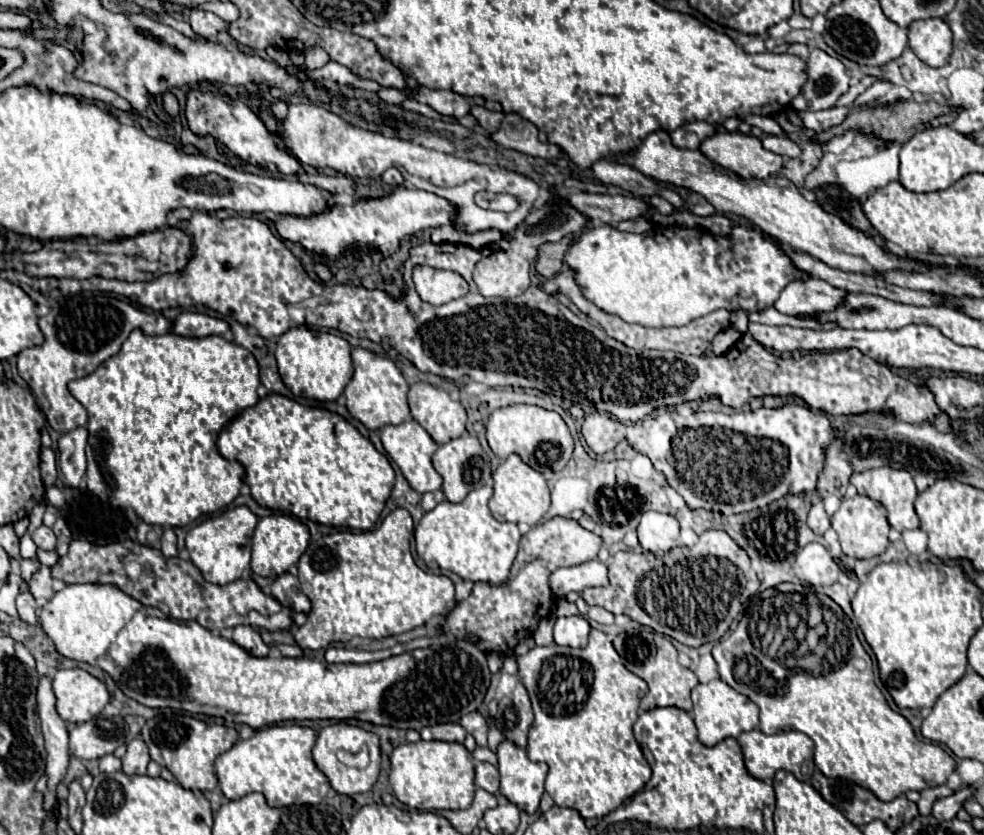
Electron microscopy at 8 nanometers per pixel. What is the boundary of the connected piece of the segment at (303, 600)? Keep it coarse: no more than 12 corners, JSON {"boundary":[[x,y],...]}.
{"boundary":[[290,572],[272,582],[272,596],[294,612],[310,612],[310,600]]}

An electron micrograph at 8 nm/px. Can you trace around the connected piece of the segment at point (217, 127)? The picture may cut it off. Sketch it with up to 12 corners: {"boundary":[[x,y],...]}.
{"boundary":[[188,92],[194,134],[268,172],[300,174],[300,162],[240,100]]}

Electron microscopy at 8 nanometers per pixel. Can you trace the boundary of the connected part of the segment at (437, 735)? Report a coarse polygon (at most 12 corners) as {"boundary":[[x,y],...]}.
{"boundary":[[436,724],[420,731],[421,739],[464,742],[460,724]]}

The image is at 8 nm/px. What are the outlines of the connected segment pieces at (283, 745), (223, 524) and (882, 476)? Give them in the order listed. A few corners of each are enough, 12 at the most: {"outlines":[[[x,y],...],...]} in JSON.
{"outlines":[[[268,726],[216,758],[226,798],[320,804],[316,732]],[[234,506],[186,534],[206,582],[230,584],[250,566],[258,518]],[[906,470],[852,474],[858,494],[886,506],[892,528],[918,528],[918,492]]]}

